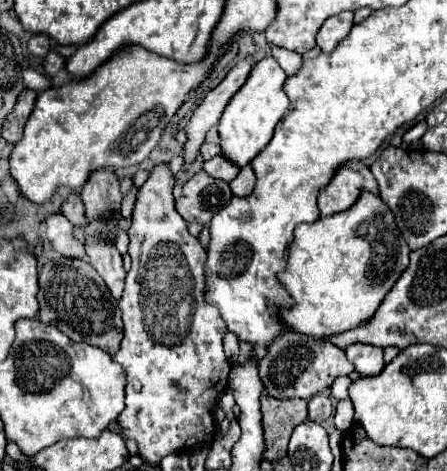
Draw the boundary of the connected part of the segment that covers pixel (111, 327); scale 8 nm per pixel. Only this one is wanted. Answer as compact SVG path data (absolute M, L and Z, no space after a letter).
M59 257L45 261L39 269L39 313L37 319L61 329L73 341L85 341L105 349L107 353L117 353L123 339L121 311L113 295L109 293L105 281L99 273L89 267L89 261L75 257Z

